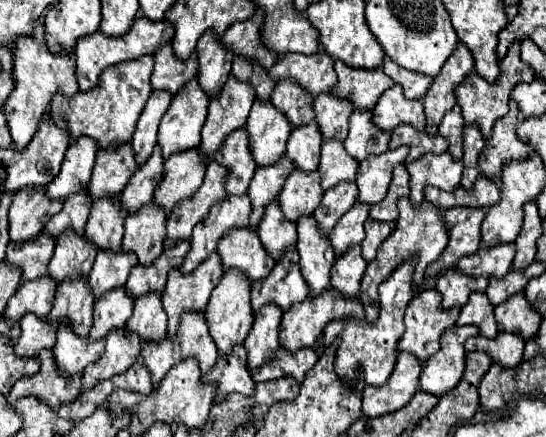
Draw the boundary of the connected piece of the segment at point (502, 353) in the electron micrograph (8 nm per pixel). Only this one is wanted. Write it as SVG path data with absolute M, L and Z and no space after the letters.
M507 332L497 334L497 338L493 338L493 340L489 340L485 336L475 336L475 338L467 338L467 342L465 342L467 352L483 350L491 356L493 364L499 364L503 368L515 368L521 362L523 346L525 346L525 342L519 336L507 334Z

